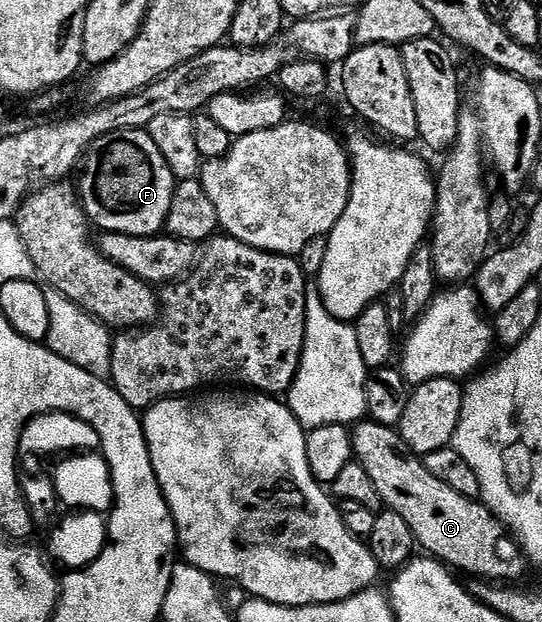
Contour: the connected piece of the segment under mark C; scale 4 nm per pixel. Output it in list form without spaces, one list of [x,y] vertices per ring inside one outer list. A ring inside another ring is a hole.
[[[361,420],[355,423],[350,435],[355,461],[369,474],[383,505],[402,516],[402,520],[406,520],[415,545],[419,549],[421,546],[425,555],[443,562],[445,566],[461,575],[473,574],[473,579],[476,580],[487,580],[492,584],[516,584],[521,581],[519,578],[524,574],[526,559],[520,547],[516,545],[515,537],[488,511],[483,501],[462,496],[462,492],[454,492],[450,484],[442,484],[438,476],[430,476],[419,457],[405,453],[399,433],[393,427],[380,426],[371,420]]]

